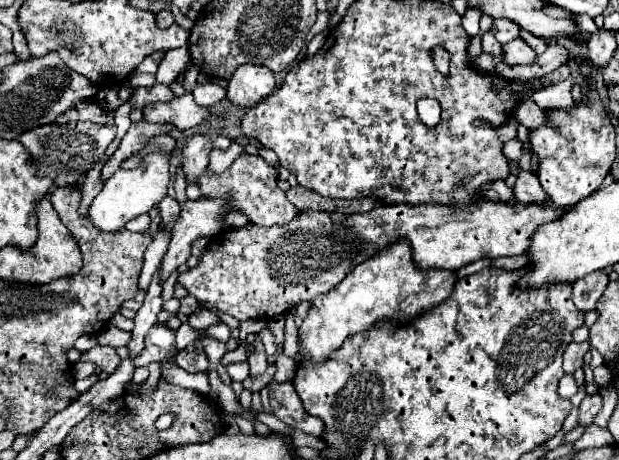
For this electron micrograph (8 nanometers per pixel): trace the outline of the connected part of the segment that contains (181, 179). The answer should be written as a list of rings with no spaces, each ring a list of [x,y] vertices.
[[[180,166],[178,168],[177,176],[174,182],[174,189],[176,191],[176,200],[179,202],[179,204],[183,204],[183,202],[186,202],[188,200],[185,194],[186,187],[187,181],[182,171],[182,167]]]

